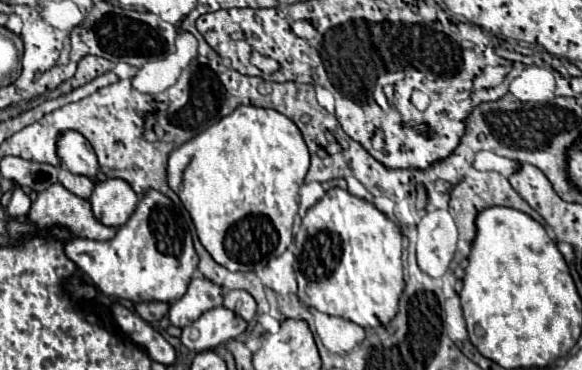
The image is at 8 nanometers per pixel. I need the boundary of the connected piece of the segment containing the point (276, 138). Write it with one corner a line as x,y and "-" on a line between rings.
238,106
230,116
222,118
220,122
216,122
208,130
200,132
194,138
194,142
196,142
196,152
194,152
190,164
184,170
182,190
178,192
178,196
180,196
182,204
186,206
186,210
192,216
192,222
196,226
196,232
198,232
198,238
200,238
202,246
212,254
212,258
218,264
230,268
232,272
236,272
236,270
240,270
240,272
260,272
268,264
270,258
280,256
292,242
292,226
294,226
294,218
298,214
298,190
304,184
304,176
306,176
308,164
310,164
310,154
308,154
308,148
304,144
304,138
300,134
298,126
288,116
280,114
278,110
266,110
266,108
256,108
256,106

